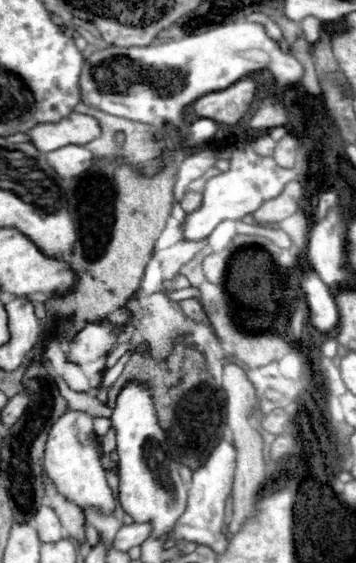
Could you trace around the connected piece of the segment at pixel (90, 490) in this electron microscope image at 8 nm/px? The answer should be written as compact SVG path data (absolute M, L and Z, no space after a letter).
M68 410L64 416L60 416L48 434L42 462L56 490L64 494L68 500L72 500L80 508L94 506L104 514L110 514L114 510L116 500L114 500L112 490L106 484L106 470L100 464L90 414Z

